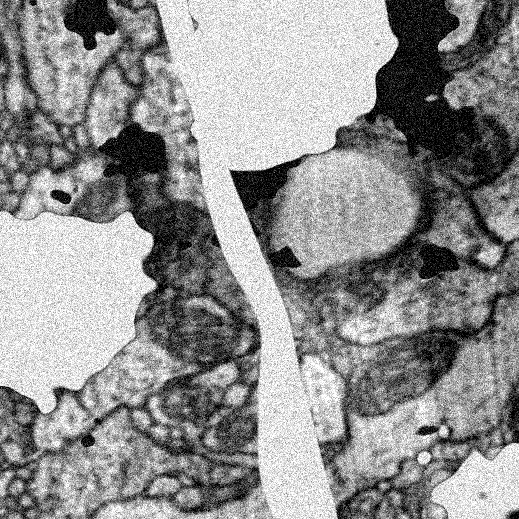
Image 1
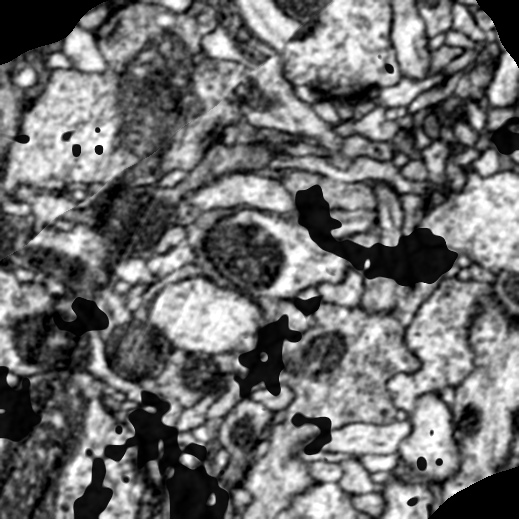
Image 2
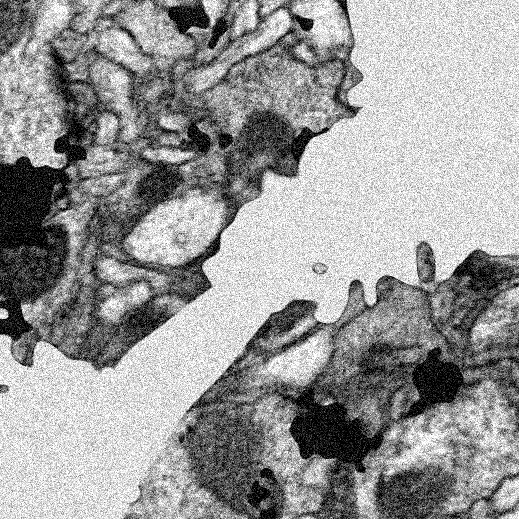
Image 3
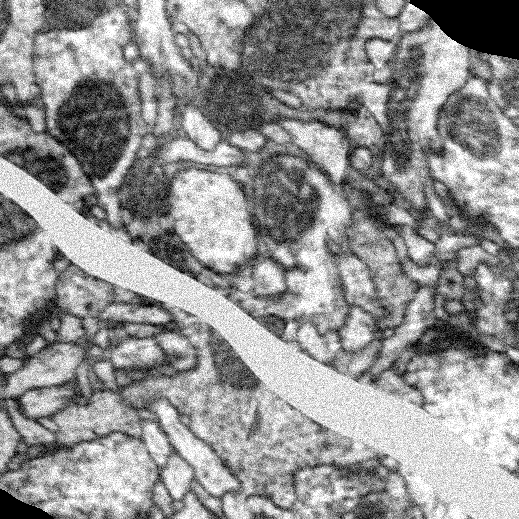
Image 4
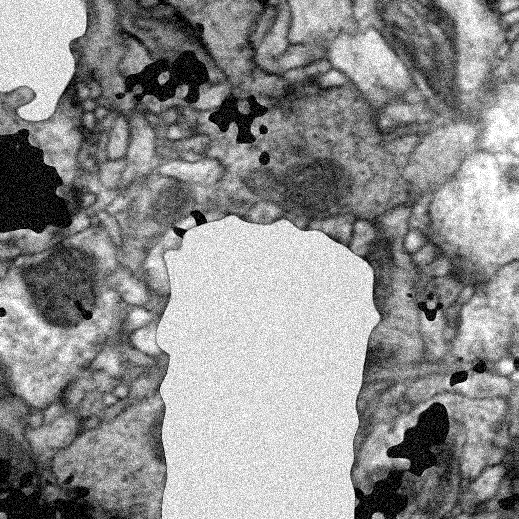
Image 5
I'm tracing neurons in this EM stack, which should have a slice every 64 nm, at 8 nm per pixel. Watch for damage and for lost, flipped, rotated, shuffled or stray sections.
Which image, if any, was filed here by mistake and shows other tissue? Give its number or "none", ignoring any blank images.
1

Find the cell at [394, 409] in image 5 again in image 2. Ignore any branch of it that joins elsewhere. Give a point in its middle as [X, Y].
[327, 112]

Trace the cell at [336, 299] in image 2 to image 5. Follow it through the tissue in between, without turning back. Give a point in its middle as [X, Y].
[338, 229]

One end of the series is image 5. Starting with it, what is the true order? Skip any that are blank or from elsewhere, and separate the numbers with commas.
5, 3, 4, 2

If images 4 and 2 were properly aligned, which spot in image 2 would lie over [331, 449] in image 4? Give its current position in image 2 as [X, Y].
[410, 301]

